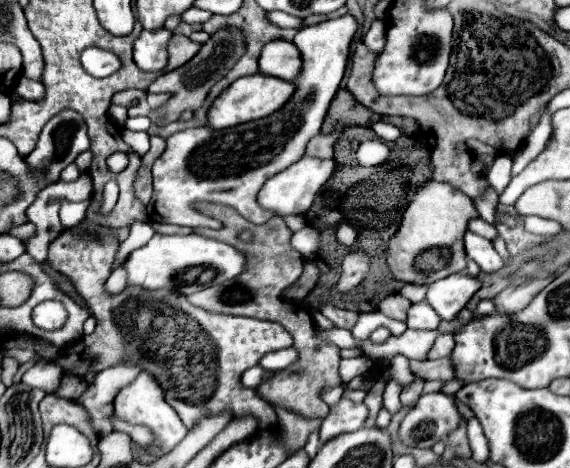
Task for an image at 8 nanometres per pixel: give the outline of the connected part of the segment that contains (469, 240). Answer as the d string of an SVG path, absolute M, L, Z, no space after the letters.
M466 230L464 244L468 258L472 258L484 272L496 272L502 268L502 258L490 240Z

